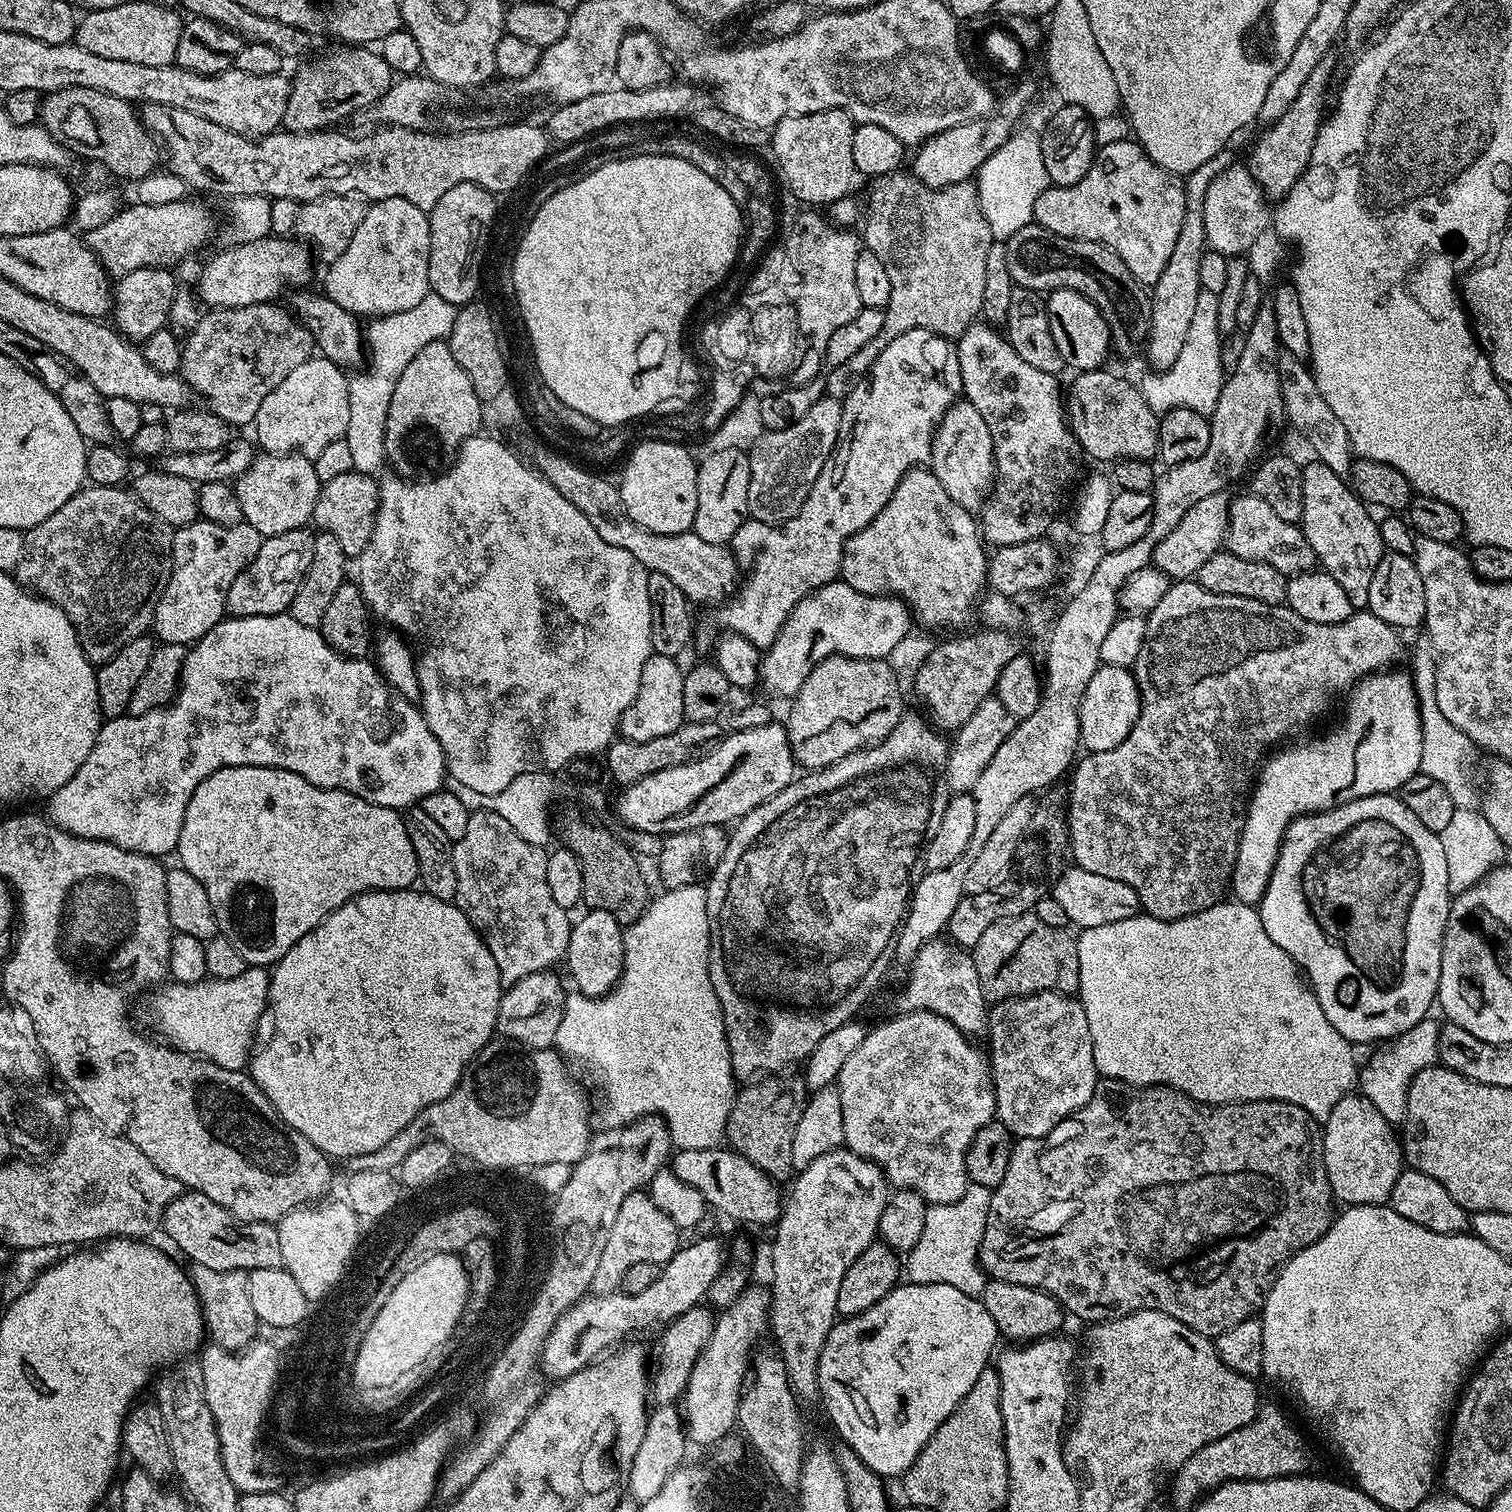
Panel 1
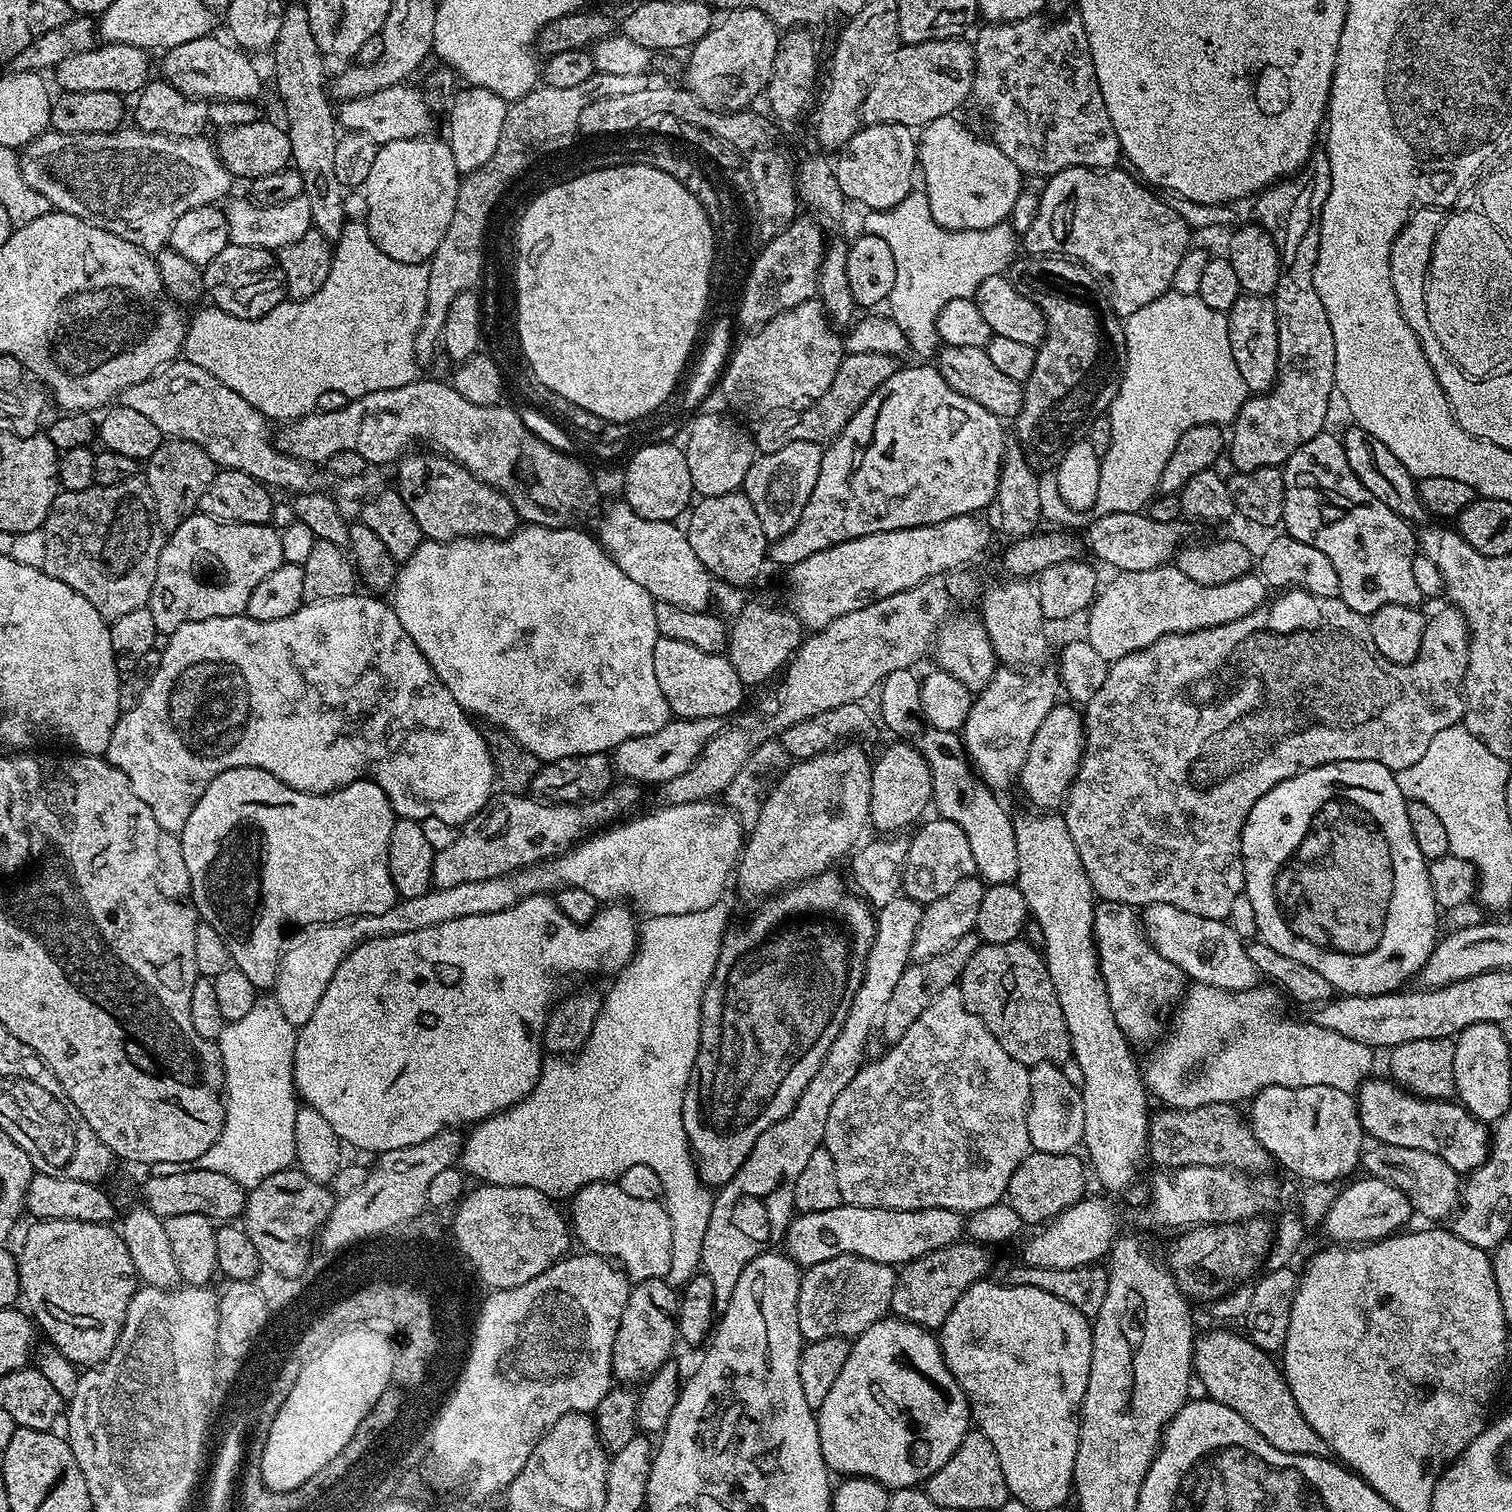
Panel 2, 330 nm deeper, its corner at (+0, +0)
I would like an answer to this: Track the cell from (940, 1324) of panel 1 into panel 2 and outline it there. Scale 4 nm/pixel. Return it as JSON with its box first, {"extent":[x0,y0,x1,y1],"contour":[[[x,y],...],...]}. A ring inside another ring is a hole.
{"extent":[816,1318,968,1490],"contour":[[[885,1318],[855,1337],[851,1346],[846,1366],[842,1366],[824,1407],[816,1412],[822,1458],[828,1471],[841,1472],[839,1475],[844,1478],[865,1476],[889,1490],[917,1487],[950,1462],[954,1450],[958,1450],[962,1438],[968,1435],[968,1399],[946,1366],[939,1339],[919,1324]]]}

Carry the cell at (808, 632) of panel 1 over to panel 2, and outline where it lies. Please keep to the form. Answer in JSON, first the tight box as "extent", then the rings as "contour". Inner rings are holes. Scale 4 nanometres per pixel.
{"extent":[614,718,718,786],"contour":[[[698,718],[697,720],[669,719],[662,730],[642,738],[630,738],[614,749],[614,768],[620,772],[625,781],[635,782],[641,786],[653,784],[659,786],[670,782],[670,778],[678,778],[678,774],[686,774],[690,766],[698,758],[698,754],[714,738],[718,731],[717,718]]]}

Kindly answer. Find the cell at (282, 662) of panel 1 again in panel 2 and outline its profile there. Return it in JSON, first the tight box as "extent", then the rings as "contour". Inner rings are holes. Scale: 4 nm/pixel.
{"extent":[106,594,496,834],"contour":[[[353,594],[346,598],[330,598],[329,600],[313,600],[300,605],[298,610],[294,610],[294,614],[290,614],[290,618],[277,618],[275,622],[258,622],[254,618],[250,618],[247,614],[238,616],[223,616],[222,618],[206,618],[198,622],[186,622],[179,630],[171,633],[167,637],[168,645],[162,648],[160,652],[160,662],[151,669],[152,677],[140,689],[140,697],[136,699],[133,708],[124,708],[120,713],[118,722],[114,726],[114,734],[110,734],[110,746],[106,753],[108,763],[113,764],[118,770],[122,770],[122,774],[126,774],[126,778],[130,778],[130,786],[134,790],[134,794],[138,794],[138,798],[142,798],[142,802],[146,802],[146,806],[150,806],[150,810],[154,814],[154,818],[158,821],[158,826],[162,826],[162,830],[178,834],[186,826],[186,821],[190,819],[190,813],[194,810],[194,806],[198,806],[198,798],[202,798],[202,794],[206,794],[206,786],[214,778],[218,778],[218,774],[225,772],[227,768],[257,768],[258,770],[266,770],[270,774],[274,774],[274,778],[278,778],[286,786],[290,786],[299,792],[314,792],[323,794],[325,792],[334,792],[338,788],[344,788],[347,784],[352,784],[356,780],[373,780],[379,788],[384,791],[386,798],[390,802],[392,811],[397,817],[405,820],[425,820],[426,818],[442,818],[442,822],[450,822],[457,826],[465,824],[470,817],[478,814],[482,810],[482,806],[486,806],[486,802],[491,800],[494,795],[494,781],[496,780],[496,772],[492,768],[492,752],[486,746],[483,731],[478,727],[475,728],[473,717],[462,710],[462,706],[458,706],[458,702],[454,702],[454,694],[450,694],[450,690],[446,690],[446,686],[442,686],[442,682],[438,678],[438,674],[434,674],[434,670],[430,666],[430,662],[426,662],[426,658],[418,650],[418,646],[414,646],[414,638],[410,638],[410,634],[406,634],[406,630],[402,630],[402,622],[398,622],[398,614],[393,610],[391,603],[382,601],[372,594]]]}

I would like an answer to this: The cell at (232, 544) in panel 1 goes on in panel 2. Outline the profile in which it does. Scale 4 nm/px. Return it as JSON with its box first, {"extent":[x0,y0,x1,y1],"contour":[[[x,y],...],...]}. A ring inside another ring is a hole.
{"extent":[150,514,282,634],"contour":[[[199,514],[186,518],[186,522],[182,522],[182,526],[175,528],[165,539],[164,549],[158,558],[158,574],[154,578],[150,601],[157,633],[171,634],[186,622],[247,613],[254,586],[258,586],[266,574],[278,570],[282,563],[282,538],[272,524],[227,524],[224,520]]]}

